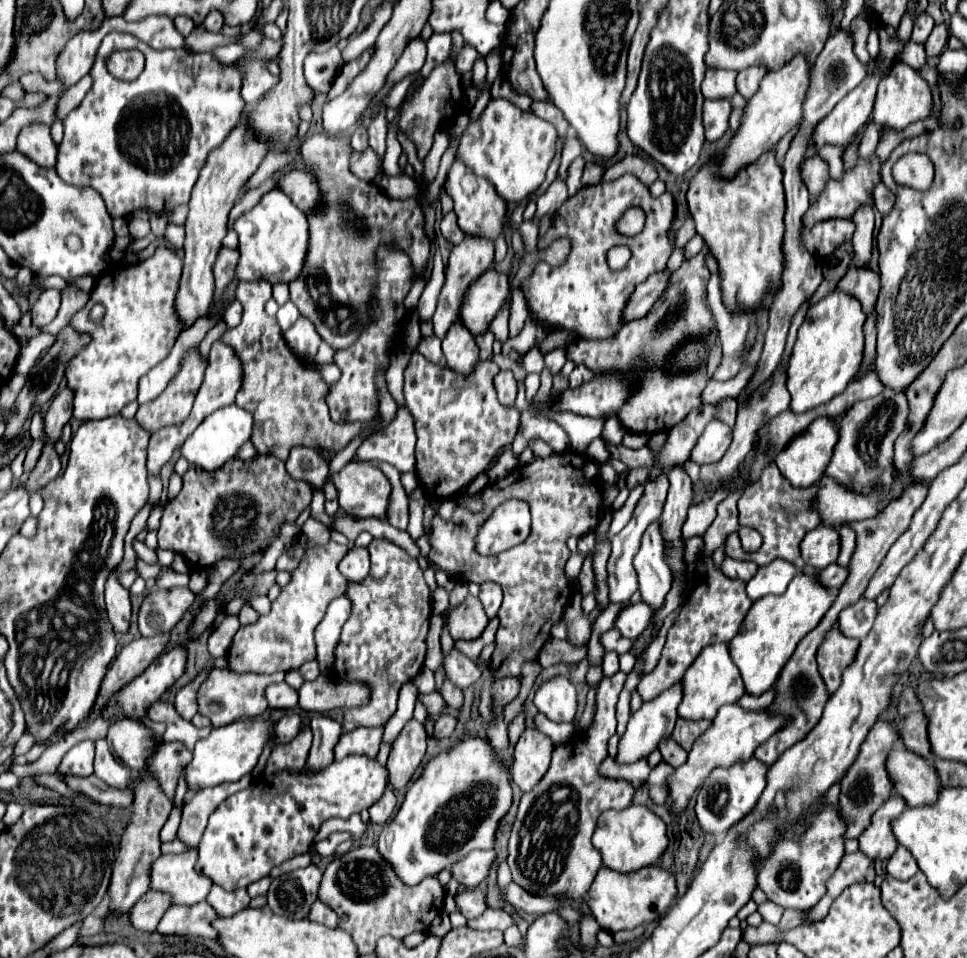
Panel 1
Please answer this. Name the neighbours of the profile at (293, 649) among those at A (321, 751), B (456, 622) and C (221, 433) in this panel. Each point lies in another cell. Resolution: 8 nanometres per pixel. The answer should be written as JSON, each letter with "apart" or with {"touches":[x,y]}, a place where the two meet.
{"A":"apart","B":"apart","C":"apart"}

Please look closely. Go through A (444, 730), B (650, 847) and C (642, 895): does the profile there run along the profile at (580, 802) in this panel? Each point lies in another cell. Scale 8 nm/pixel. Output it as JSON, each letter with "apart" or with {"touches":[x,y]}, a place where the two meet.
{"A":"apart","B":{"touches":[596,826]},"C":{"touches":[592,882]}}

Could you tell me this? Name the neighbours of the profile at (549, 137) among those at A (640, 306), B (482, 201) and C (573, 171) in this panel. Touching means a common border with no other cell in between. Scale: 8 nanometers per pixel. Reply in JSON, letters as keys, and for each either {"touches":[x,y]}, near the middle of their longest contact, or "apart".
{"A":"apart","B":{"touches":[482,177]},"C":"apart"}

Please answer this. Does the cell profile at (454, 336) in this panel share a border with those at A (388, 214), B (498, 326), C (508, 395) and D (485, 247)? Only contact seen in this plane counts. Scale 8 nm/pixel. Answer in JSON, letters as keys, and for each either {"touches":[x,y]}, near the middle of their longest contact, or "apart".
{"A":"apart","B":"apart","C":"apart","D":{"touches":[449,326]}}

